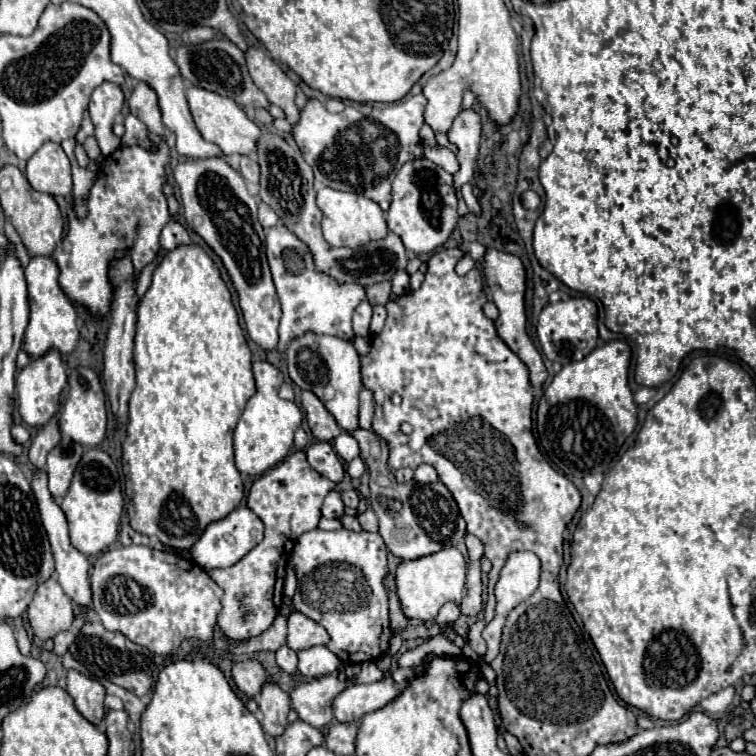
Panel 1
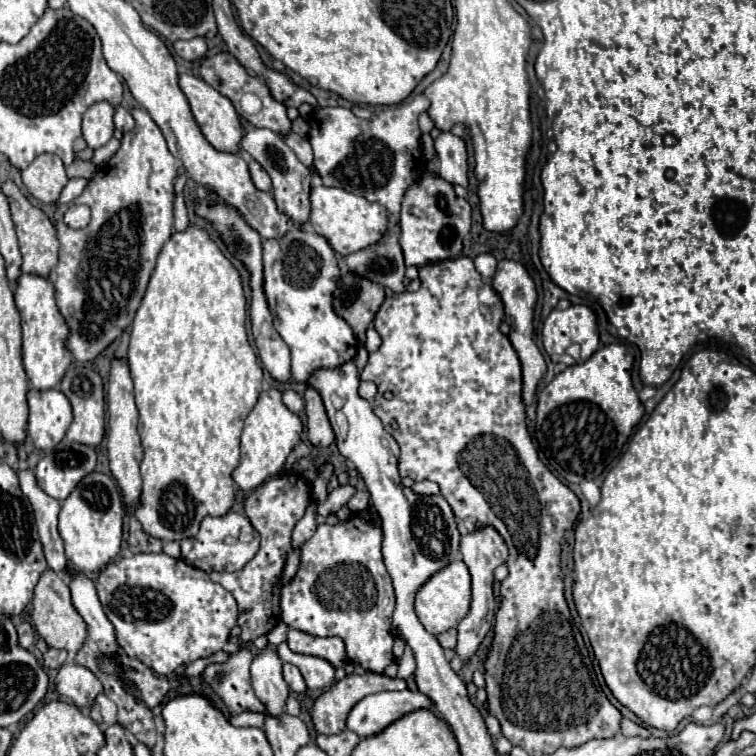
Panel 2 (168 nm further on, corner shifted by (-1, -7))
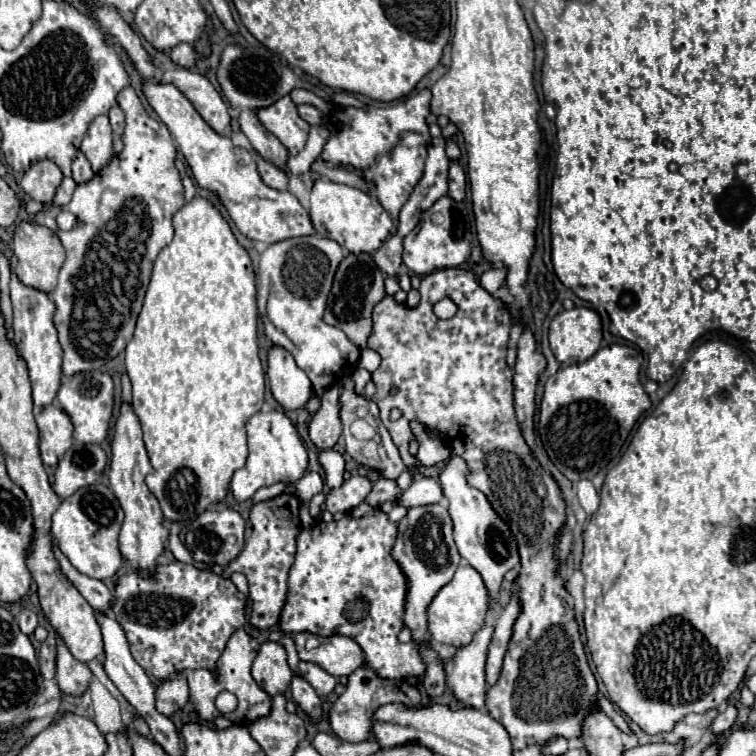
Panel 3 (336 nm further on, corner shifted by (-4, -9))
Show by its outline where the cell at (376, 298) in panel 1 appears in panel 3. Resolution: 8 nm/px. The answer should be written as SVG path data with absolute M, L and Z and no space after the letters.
M349 254L343 258L335 272L333 280L333 290L327 298L327 308L325 308L325 322L331 326L341 328L347 338L357 344L361 350L367 348L367 340L371 336L371 312L373 306L381 302L385 296L385 286L383 286L383 274L375 266L371 254Z

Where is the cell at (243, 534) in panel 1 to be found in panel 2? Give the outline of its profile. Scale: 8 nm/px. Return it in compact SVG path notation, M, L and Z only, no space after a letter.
M226 512L224 516L206 516L200 524L200 530L194 538L184 538L180 542L182 546L182 558L184 562L190 562L192 566L198 566L206 572L236 572L244 568L248 560L254 558L260 546L258 532L252 528L246 516L236 512Z

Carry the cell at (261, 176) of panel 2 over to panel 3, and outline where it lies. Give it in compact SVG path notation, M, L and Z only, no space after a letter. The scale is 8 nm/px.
M259 158L257 160L257 170L259 170L259 176L261 180L269 186L269 188L275 188L275 190L287 190L287 174L279 168L275 168L271 162Z

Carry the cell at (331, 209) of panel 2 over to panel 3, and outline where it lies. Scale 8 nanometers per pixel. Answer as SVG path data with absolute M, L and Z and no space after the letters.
M317 178L313 184L309 216L311 216L313 228L319 236L339 242L351 254L375 252L377 248L381 248L381 244L385 242L385 238L389 236L389 232L393 228L391 216L383 210L383 206L375 198L371 198L367 192L363 192L359 188L337 184L327 178Z

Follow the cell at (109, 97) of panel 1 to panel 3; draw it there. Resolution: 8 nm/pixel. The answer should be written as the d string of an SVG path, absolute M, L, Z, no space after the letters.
M97 116L81 142L81 152L89 158L93 172L99 172L113 158L111 146L111 124L107 116Z

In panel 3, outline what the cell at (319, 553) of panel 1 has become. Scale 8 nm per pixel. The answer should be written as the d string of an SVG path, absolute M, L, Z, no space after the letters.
M359 504L347 512L339 522L317 522L311 528L303 528L297 538L297 554L293 568L289 570L289 596L281 612L279 626L289 632L311 632L317 636L343 634L353 638L365 656L365 666L381 678L407 678L423 676L425 664L417 652L417 646L409 642L401 646L397 634L403 628L403 610L405 610L405 592L407 582L395 560L391 558L391 544L397 536L397 524L387 520L379 508Z

